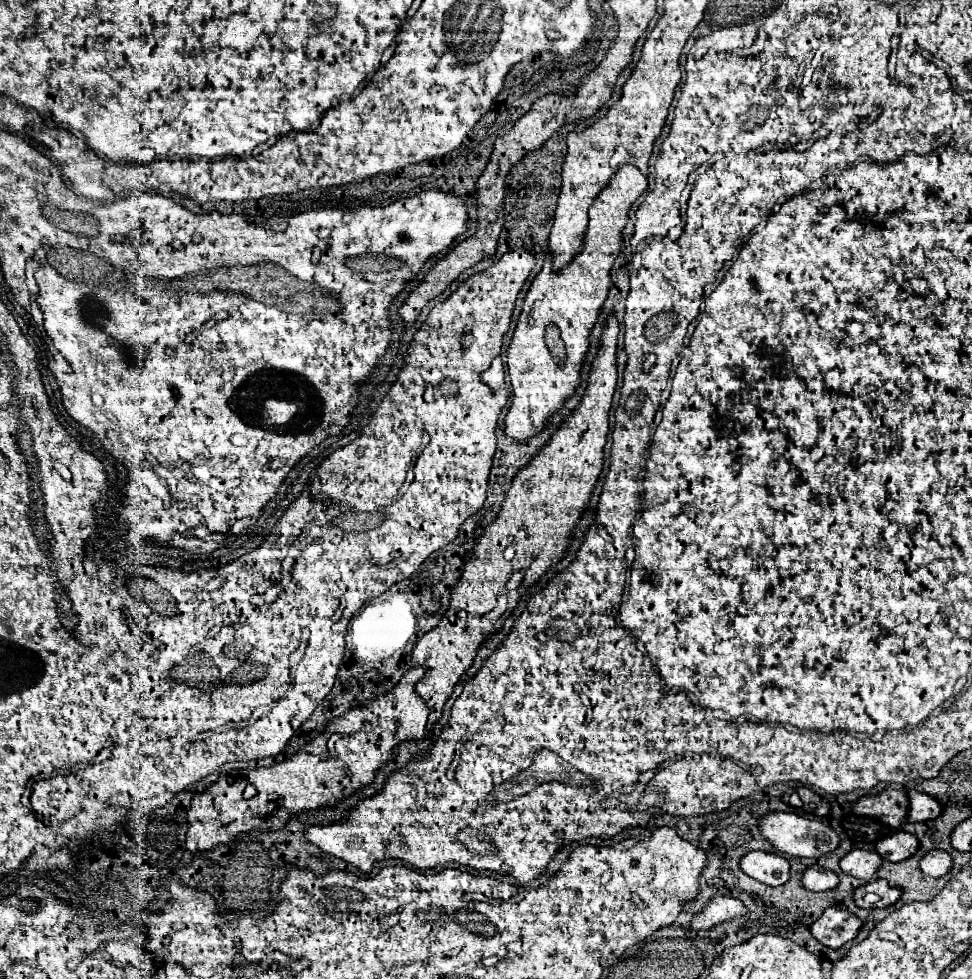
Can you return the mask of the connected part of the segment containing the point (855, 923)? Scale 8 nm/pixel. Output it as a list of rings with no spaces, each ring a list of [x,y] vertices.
[[[832,906],[832,908],[826,908],[824,914],[820,916],[820,920],[812,924],[810,932],[824,946],[828,946],[832,950],[838,950],[846,942],[854,940],[862,926],[864,924],[858,916],[854,916],[848,910],[840,910],[840,908]]]

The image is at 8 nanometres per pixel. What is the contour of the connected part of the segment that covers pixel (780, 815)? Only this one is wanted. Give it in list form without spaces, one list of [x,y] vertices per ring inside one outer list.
[[[774,812],[774,814],[766,814],[760,820],[760,832],[766,836],[766,840],[772,842],[772,846],[778,852],[790,854],[790,856],[798,856],[798,858],[818,858],[824,856],[828,852],[834,852],[840,844],[840,836],[824,822],[818,820],[806,820],[798,814],[790,814],[790,812]]]

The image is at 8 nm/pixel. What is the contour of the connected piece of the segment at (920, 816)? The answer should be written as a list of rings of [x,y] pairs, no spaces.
[[[910,790],[908,792],[910,798],[910,814],[908,814],[908,822],[926,822],[926,820],[934,820],[942,814],[942,806],[938,800],[934,800],[932,796],[918,792],[918,790]]]

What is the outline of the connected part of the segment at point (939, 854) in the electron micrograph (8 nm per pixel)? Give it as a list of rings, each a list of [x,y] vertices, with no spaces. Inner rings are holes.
[[[932,850],[928,852],[922,860],[920,860],[920,868],[926,876],[932,876],[932,878],[940,878],[944,874],[950,872],[952,868],[952,856],[944,850]]]

